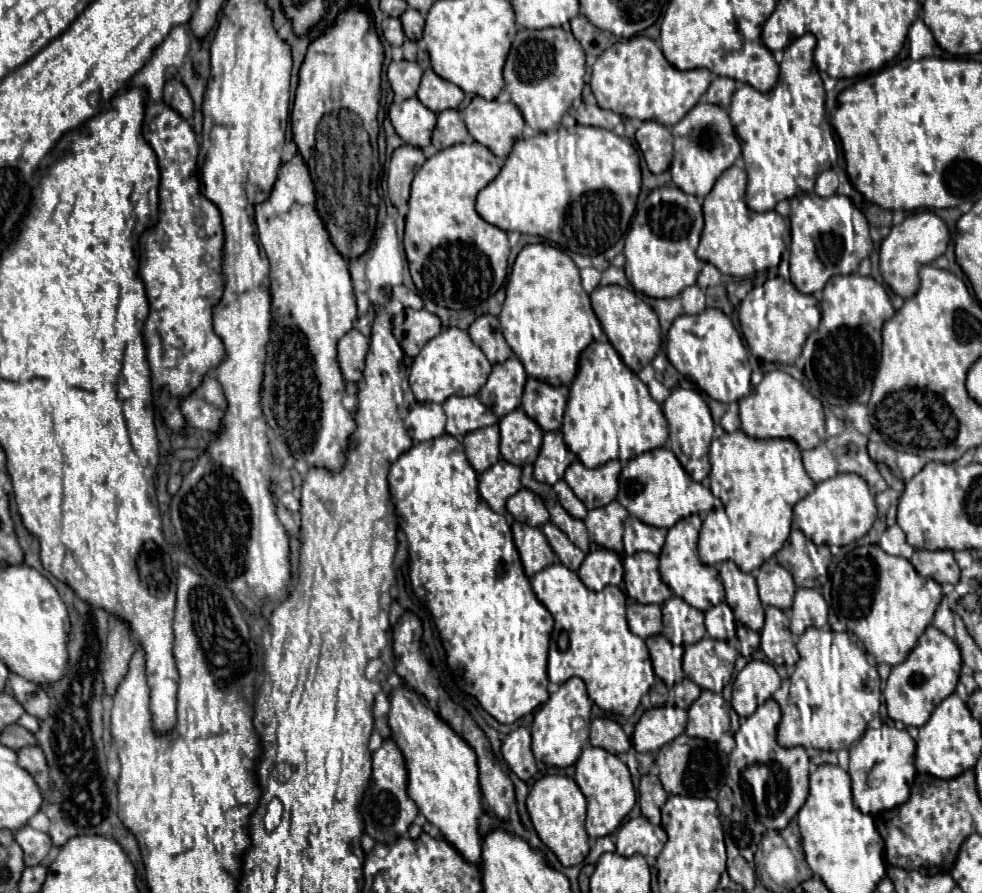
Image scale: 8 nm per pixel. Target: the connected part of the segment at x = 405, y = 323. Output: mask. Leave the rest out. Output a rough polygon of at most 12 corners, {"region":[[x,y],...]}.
{"region":[[426,309],[394,315],[394,335],[406,355],[416,357],[442,331]]}

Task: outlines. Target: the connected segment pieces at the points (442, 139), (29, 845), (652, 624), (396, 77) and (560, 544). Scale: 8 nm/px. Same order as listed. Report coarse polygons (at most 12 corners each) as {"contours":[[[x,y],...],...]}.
{"contours":[[[456,109],[438,113],[432,145],[446,149],[472,143]],[[28,825],[14,833],[26,865],[42,863],[52,847],[48,833]],[[628,605],[628,627],[646,639],[662,631],[660,605]],[[392,61],[388,81],[402,99],[414,97],[422,79],[416,61]],[[552,521],[542,525],[560,563],[576,571],[582,553]]]}

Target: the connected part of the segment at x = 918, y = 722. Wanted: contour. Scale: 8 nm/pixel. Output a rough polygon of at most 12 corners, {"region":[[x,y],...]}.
{"region":[[930,625],[884,689],[888,717],[922,727],[960,677],[956,641]]}

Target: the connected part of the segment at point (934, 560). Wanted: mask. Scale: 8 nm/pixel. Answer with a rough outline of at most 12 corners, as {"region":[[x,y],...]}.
{"region":[[914,551],[910,563],[940,585],[960,581],[952,551]]}

